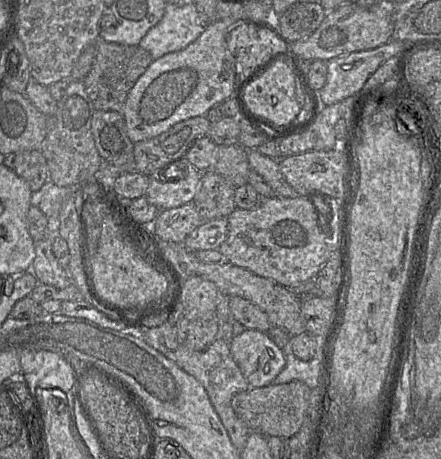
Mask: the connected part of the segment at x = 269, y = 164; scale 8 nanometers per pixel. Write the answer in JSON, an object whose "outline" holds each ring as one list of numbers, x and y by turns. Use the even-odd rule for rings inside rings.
{"outline":[[256,149,248,150,247,158,250,169,265,180,272,189,274,196,283,198,296,198,299,196,284,179,279,168,278,159,264,156]]}

